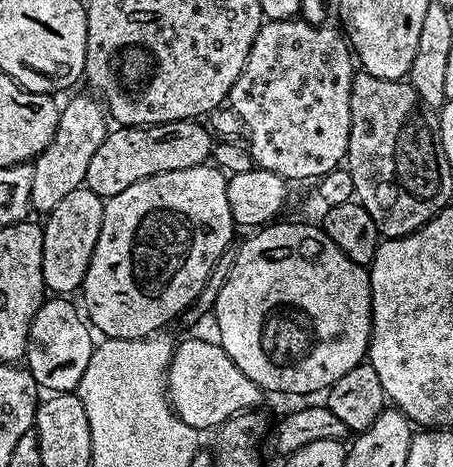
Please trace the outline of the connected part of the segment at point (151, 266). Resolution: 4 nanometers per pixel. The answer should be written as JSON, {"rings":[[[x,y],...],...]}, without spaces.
{"rings":[[[203,164],[196,168],[184,168],[180,172],[160,172],[156,176],[148,176],[132,188],[124,188],[124,192],[116,192],[116,196],[105,199],[102,207],[102,223],[100,236],[96,240],[96,248],[92,252],[92,260],[88,264],[88,272],[84,276],[80,287],[82,294],[81,305],[84,307],[85,317],[89,325],[99,335],[106,338],[149,338],[157,335],[161,326],[166,326],[170,321],[177,319],[200,296],[208,276],[213,272],[214,265],[220,260],[222,254],[231,249],[230,241],[234,238],[236,227],[232,220],[232,208],[228,208],[228,192],[226,191],[227,175],[213,164]]]}

